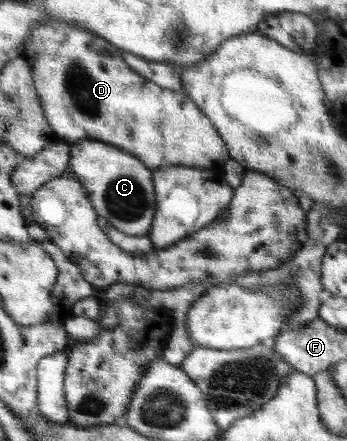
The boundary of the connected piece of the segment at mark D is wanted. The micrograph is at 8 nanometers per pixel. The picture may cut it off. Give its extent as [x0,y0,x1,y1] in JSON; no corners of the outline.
[19,19,229,169]

